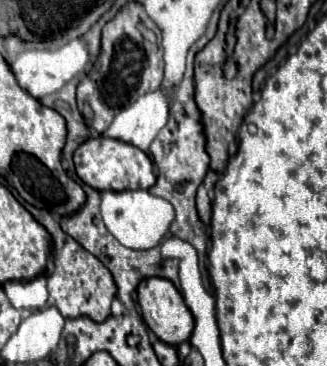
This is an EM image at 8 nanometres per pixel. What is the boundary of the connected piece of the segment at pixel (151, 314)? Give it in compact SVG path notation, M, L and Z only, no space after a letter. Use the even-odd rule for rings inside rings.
M146 278L140 282L138 290L138 306L142 312L144 322L148 324L148 328L156 334L158 340L170 344L170 346L180 346L182 342L188 342L192 336L192 328L194 328L194 316L188 310L188 306L184 304L182 294L176 290L176 286L166 280L166 278Z

